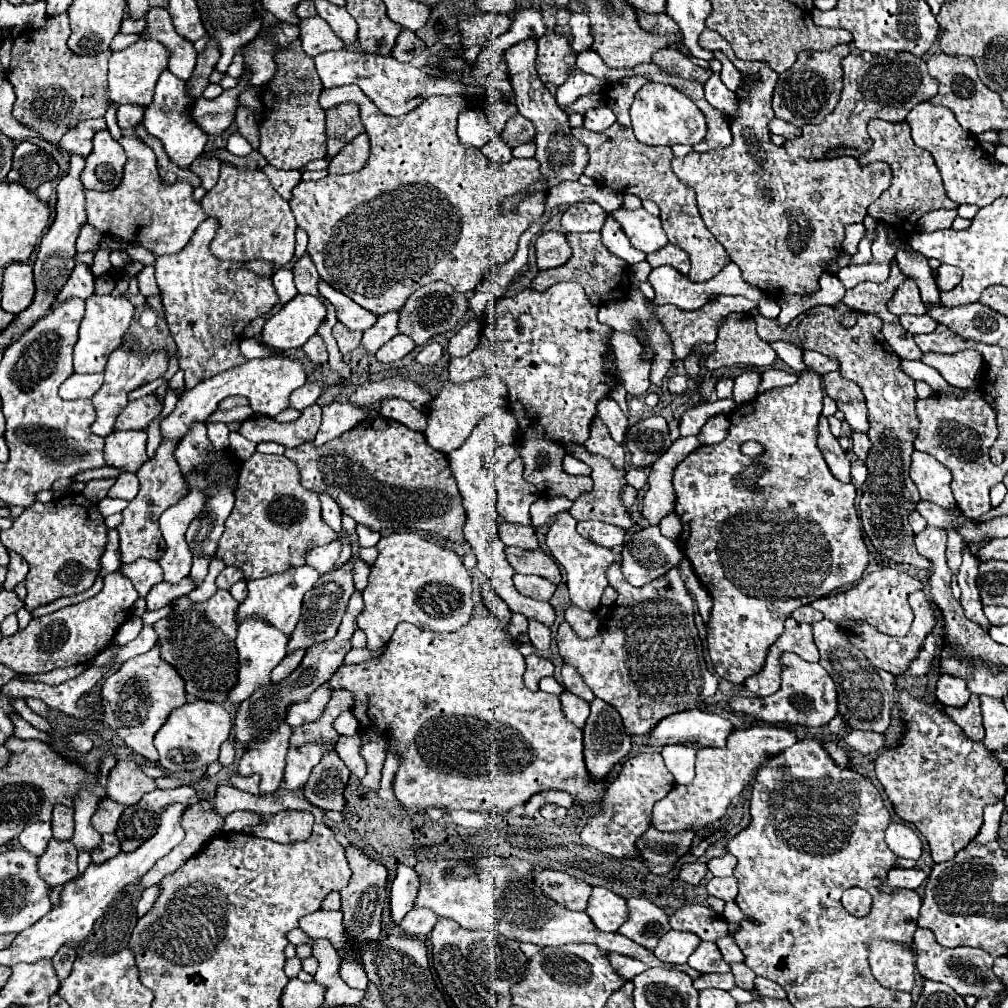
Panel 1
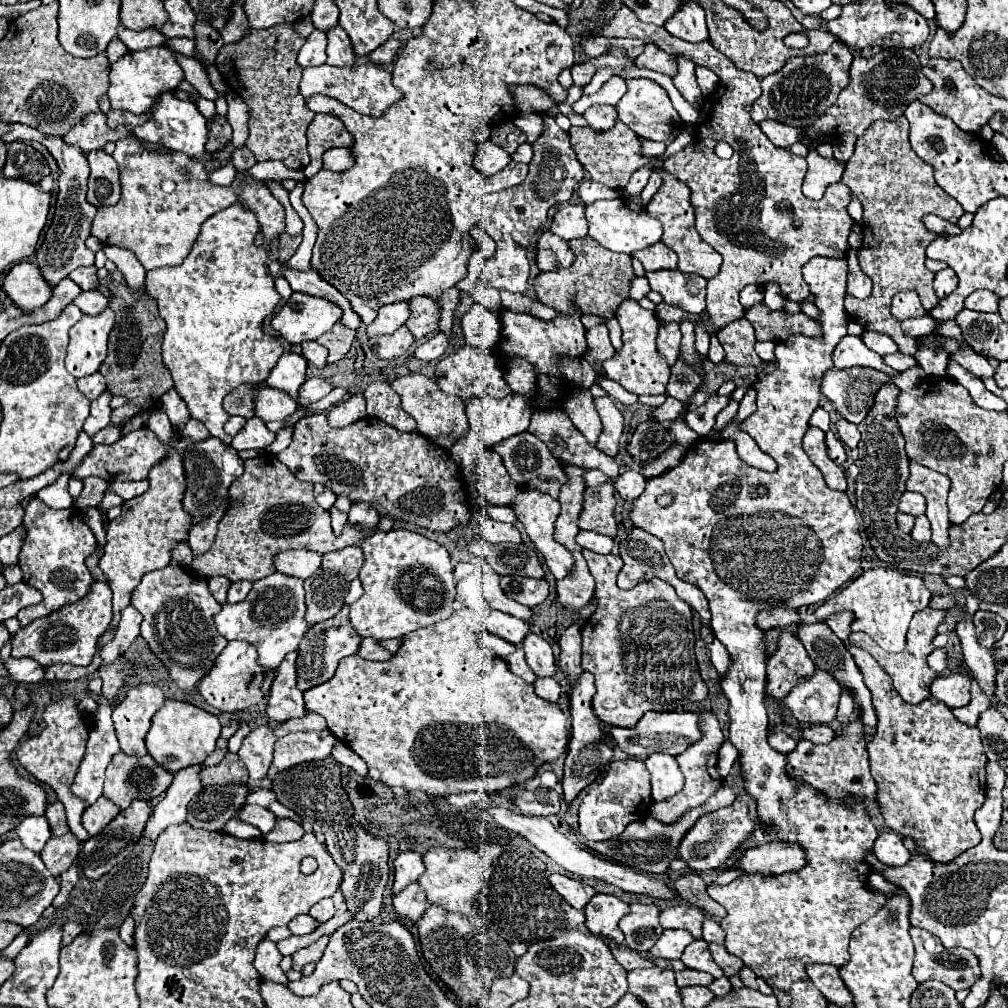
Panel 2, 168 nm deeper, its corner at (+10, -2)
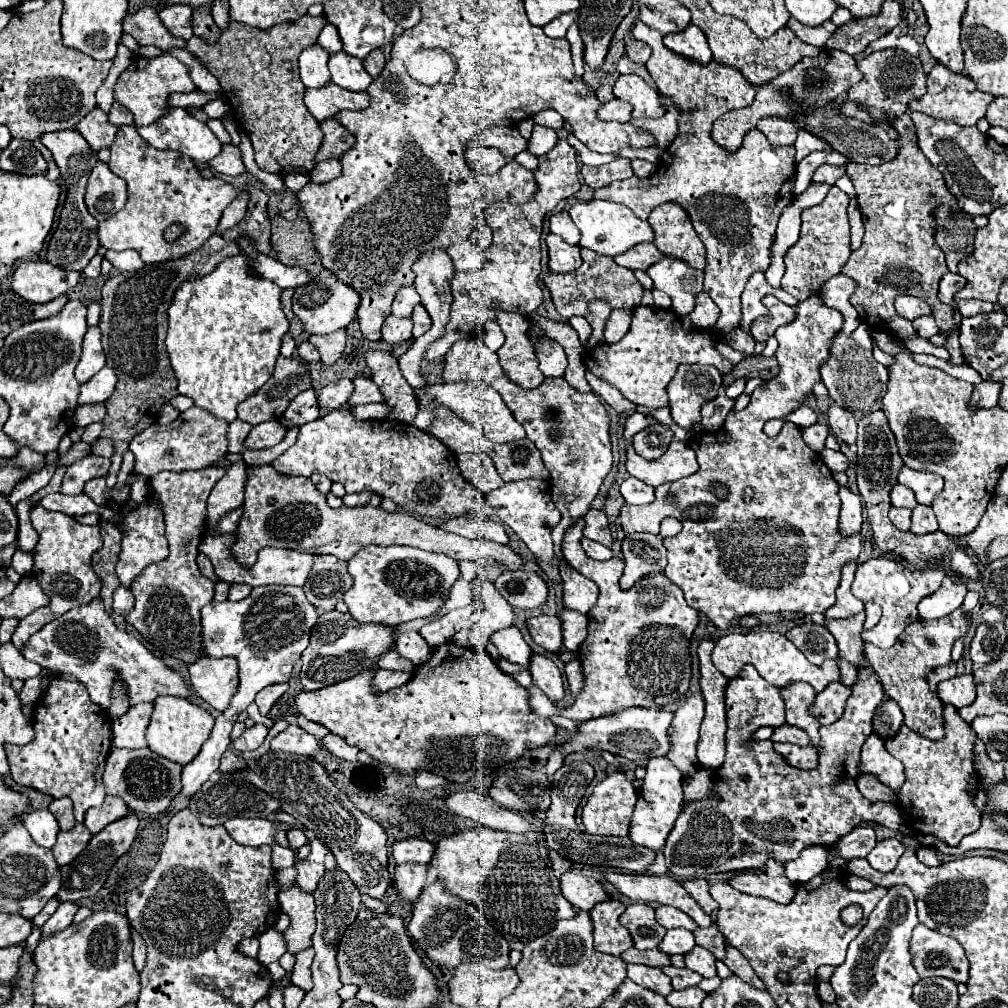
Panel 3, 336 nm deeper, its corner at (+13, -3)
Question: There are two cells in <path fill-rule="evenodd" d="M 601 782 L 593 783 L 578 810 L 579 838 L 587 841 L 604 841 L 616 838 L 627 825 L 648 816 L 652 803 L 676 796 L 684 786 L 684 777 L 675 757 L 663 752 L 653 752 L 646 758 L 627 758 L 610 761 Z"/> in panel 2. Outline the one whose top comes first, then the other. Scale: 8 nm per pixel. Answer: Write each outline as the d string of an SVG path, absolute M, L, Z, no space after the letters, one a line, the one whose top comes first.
M653 752L643 758L650 774L652 803L676 796L684 786L684 777L675 757L663 752Z
M622 757L610 761L600 781L593 783L578 810L579 830L576 834L587 841L604 841L620 836L627 825L648 816L652 804L650 774L641 758Z

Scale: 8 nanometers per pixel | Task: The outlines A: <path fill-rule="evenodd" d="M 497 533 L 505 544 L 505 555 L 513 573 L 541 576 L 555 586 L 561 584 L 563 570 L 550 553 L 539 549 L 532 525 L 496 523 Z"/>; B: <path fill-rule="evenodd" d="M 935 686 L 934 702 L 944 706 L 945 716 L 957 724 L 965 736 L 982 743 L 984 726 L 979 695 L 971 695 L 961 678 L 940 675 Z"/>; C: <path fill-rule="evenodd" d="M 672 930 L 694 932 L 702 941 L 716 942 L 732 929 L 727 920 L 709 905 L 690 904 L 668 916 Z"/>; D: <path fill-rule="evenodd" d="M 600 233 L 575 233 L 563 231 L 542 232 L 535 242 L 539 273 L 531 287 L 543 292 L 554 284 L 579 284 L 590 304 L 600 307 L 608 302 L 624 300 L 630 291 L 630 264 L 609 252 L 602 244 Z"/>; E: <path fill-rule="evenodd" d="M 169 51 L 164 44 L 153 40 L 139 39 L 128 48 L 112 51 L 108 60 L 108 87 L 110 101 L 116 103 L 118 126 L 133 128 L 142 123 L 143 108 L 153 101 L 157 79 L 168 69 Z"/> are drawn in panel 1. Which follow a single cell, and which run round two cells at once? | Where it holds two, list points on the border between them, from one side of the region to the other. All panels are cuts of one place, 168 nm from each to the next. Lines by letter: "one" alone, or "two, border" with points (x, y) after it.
A: two, border (506, 547), (513, 545), (523, 549), (538, 549)
B: two, border (972, 695), (963, 705), (944, 707)
C: one
D: two, border (565, 233), (564, 238), (571, 250), (570, 256), (557, 267), (540, 271)
E: two, border (116, 105), (119, 103), (134, 103), (142, 108)

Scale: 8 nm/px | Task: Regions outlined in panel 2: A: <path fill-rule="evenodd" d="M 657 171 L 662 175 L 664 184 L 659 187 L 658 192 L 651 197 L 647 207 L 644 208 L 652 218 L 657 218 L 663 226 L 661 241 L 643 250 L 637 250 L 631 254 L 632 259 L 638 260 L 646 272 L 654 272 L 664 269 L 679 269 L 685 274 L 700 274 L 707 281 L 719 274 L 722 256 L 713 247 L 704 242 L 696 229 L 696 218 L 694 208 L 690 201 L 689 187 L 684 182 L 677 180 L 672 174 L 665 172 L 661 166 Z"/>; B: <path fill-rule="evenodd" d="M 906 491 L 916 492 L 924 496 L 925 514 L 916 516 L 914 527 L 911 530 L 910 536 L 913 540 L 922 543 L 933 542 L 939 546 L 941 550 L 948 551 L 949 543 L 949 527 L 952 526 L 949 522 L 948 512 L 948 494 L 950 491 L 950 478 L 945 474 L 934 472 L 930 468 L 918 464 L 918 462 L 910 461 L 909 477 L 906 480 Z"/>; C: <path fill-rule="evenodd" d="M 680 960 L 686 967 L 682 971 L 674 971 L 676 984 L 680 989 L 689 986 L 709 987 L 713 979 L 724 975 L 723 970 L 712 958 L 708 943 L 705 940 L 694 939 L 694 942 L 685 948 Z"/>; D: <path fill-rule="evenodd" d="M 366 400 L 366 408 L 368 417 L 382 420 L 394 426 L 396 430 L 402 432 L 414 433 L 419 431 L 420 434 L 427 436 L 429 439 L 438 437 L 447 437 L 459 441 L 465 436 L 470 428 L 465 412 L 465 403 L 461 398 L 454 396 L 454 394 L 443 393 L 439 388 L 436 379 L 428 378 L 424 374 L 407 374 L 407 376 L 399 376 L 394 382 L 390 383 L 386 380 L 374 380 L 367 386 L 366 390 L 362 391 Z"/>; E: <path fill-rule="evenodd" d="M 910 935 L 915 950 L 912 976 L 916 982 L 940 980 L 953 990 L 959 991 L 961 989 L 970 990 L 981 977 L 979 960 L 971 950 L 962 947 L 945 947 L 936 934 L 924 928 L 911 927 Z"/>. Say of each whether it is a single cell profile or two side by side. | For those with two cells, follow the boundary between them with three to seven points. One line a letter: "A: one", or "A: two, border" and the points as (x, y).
A: two, border (660, 242), (662, 241), (676, 255), (678, 268)
B: two, border (925, 513), (930, 524), (932, 541)
C: two, border (686, 967), (706, 971), (713, 978)
D: two, border (392, 383), (391, 388), (400, 398), (401, 406), (414, 419), (415, 427), (418, 430)
E: one

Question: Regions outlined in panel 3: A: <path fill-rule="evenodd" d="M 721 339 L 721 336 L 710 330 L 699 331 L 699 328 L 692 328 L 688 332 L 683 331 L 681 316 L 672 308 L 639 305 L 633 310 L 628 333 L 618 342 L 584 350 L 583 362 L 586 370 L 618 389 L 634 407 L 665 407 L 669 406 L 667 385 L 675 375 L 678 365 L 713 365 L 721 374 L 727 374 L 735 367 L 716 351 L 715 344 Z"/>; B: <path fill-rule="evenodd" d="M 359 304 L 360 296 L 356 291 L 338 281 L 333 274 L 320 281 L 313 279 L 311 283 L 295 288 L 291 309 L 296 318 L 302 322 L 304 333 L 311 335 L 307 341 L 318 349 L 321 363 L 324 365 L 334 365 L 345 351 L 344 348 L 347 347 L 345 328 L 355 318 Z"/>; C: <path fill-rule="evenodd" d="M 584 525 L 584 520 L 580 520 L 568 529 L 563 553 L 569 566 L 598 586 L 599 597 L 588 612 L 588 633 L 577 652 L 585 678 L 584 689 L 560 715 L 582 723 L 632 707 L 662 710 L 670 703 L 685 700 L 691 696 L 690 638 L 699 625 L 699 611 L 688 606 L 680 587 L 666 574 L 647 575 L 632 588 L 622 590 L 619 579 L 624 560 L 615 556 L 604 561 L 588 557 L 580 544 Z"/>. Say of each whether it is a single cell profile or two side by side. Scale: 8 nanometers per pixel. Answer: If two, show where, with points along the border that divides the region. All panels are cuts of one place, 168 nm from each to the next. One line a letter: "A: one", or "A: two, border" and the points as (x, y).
A: one
B: two, border (344, 328), (342, 327), (327, 334), (313, 334), (311, 336)
C: one

